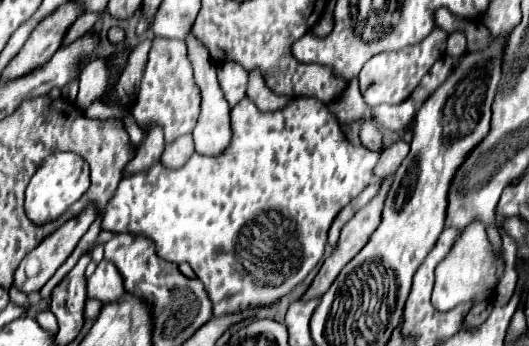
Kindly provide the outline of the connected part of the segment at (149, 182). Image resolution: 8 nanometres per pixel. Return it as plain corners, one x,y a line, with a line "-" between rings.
298,96
292,98
282,110
276,112
258,112
256,106
244,98
232,112
232,144
228,148
228,152
224,152
224,156
216,156
216,158
208,158
208,156
200,156
200,154
192,154
184,166
176,168
166,168
160,162
156,162
154,166
150,166
148,170
136,172
128,178
124,178
120,182
120,186
116,188
114,196
110,198
110,202
104,206
104,216
102,216
102,230
108,232
132,232
132,234
142,234
148,236
154,244
156,244
156,254
162,260
174,262
174,264
190,264
190,268
196,272
196,276
202,280
204,290
212,302
212,314
214,316
224,316
224,314
232,314
244,308
256,308
256,306
270,306
276,304
282,296
290,294
306,276
308,272
322,260
324,256
324,248
326,248
326,234
330,224
334,222
334,218
338,216
338,212
352,202
368,184
372,184
374,178
374,166
378,162
376,152
368,152
362,146
354,146
346,140
344,132
340,130
340,124
336,120
336,116
332,116
332,112
328,108
324,108
324,104
320,104
320,100
316,98
308,98
308,96

